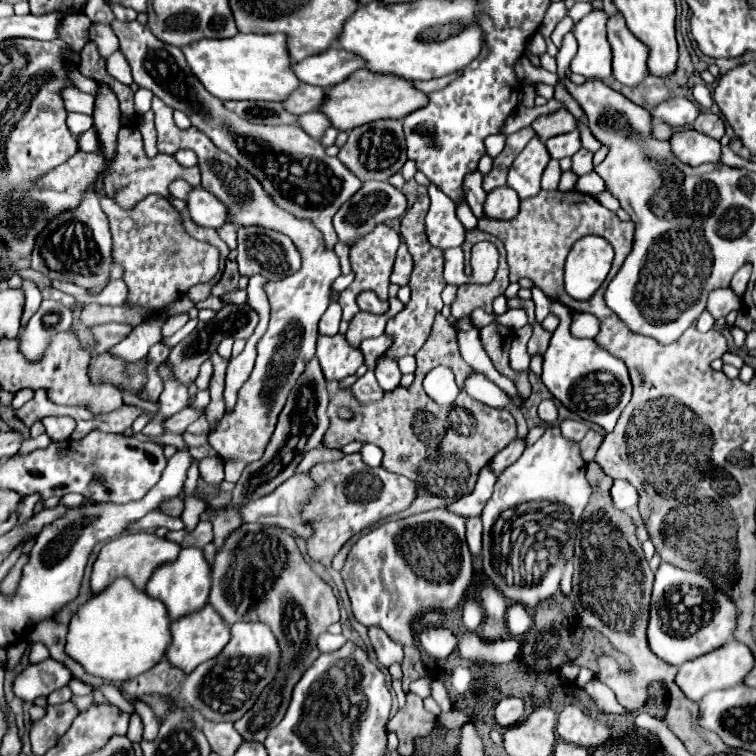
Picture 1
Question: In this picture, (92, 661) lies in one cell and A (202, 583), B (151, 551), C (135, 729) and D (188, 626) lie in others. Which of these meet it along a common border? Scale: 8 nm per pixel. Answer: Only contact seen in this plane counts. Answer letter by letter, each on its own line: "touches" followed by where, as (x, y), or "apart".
A: touches (161, 602)
B: touches (119, 577)
C: apart
D: touches (170, 639)

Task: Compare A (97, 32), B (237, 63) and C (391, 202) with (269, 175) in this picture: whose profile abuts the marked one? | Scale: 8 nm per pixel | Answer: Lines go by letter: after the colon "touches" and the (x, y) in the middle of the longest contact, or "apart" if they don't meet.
A: touches (116, 35)
B: touches (199, 79)
C: touches (339, 208)

